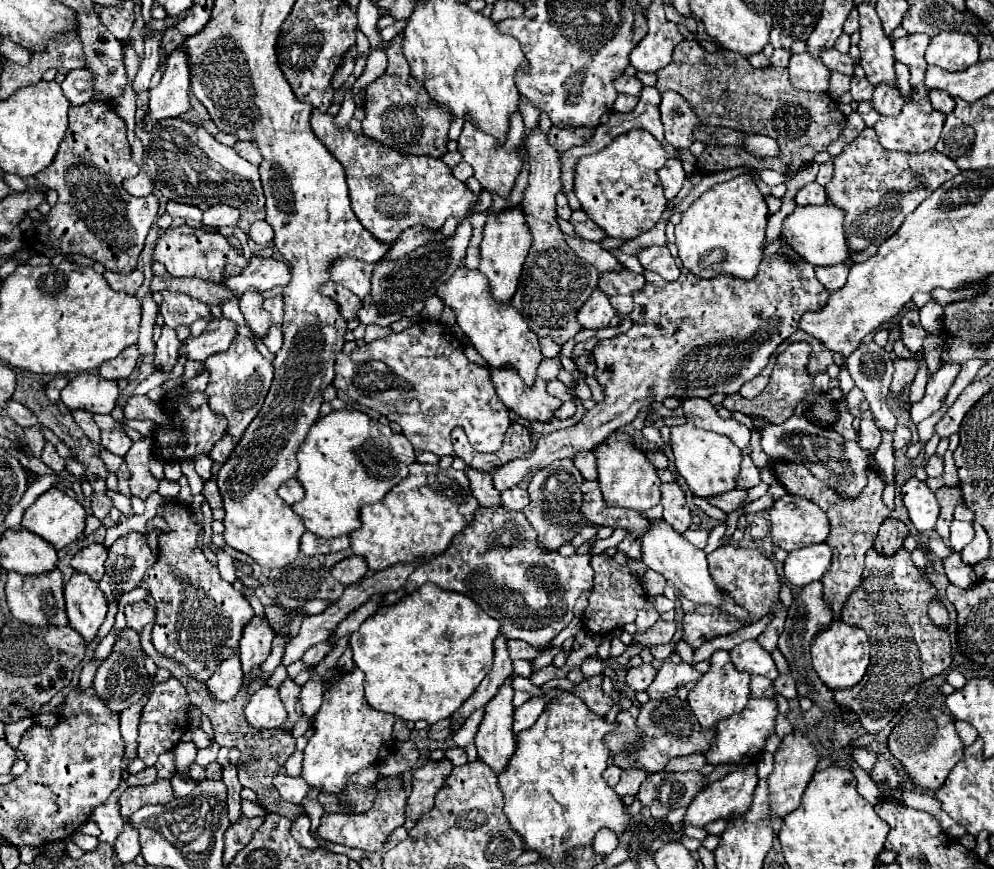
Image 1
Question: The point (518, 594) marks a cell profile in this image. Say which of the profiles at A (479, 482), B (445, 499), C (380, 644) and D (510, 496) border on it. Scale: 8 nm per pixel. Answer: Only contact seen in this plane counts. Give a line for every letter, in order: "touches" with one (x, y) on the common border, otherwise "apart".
A: touches (489, 507)
B: touches (454, 536)
C: touches (464, 595)
D: touches (511, 509)

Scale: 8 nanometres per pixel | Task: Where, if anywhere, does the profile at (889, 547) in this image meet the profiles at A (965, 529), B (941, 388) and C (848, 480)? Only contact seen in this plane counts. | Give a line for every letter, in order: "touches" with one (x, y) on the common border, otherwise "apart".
A: apart
B: apart
C: apart

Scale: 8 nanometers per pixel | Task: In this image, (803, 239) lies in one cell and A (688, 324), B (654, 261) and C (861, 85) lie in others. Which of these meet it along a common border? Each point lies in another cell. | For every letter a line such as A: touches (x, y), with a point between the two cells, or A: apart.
A: touches (796, 252)
B: apart
C: apart

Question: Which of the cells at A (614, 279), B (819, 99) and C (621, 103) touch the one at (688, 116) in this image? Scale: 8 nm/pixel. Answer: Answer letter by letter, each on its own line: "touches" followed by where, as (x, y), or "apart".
A: apart
B: touches (687, 102)
C: apart

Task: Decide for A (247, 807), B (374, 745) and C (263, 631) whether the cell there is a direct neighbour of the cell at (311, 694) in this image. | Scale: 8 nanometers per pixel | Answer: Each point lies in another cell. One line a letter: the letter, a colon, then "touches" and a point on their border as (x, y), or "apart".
A: apart
B: touches (320, 704)
C: apart

